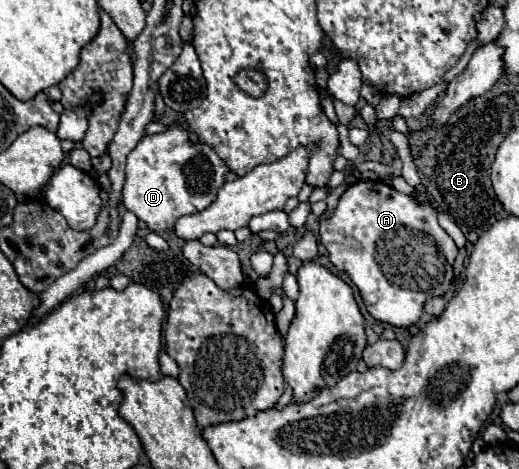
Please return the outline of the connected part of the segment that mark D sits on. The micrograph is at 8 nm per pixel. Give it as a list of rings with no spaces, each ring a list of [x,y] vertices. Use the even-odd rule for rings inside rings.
[[[170,123],[164,133],[146,135],[128,155],[122,203],[128,211],[136,213],[148,229],[156,233],[174,231],[180,217],[200,213],[200,209],[216,201],[216,193],[220,185],[224,185],[228,171],[224,159],[210,145],[192,141],[190,131],[180,123]]]

